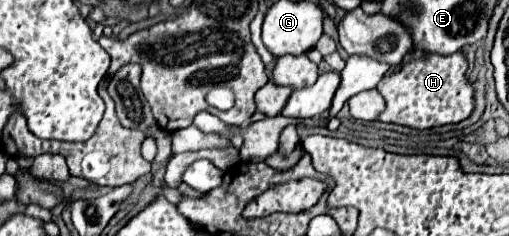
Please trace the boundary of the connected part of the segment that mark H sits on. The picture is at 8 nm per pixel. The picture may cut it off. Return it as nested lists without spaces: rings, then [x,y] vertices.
[[[459,52],[451,56],[423,56],[385,74],[377,84],[377,90],[387,100],[387,108],[379,120],[419,130],[465,120],[473,112],[473,86],[465,78],[465,70],[467,60]]]

